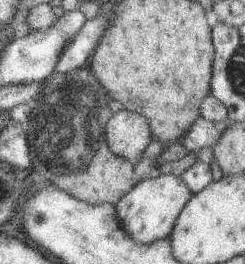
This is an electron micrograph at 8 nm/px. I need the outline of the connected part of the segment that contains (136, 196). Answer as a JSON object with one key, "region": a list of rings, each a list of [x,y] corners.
{"region":[[[162,175],[160,178],[139,182],[117,206],[122,222],[132,239],[141,243],[155,243],[172,238],[179,218],[187,209],[192,197],[193,192],[183,175]]]}

